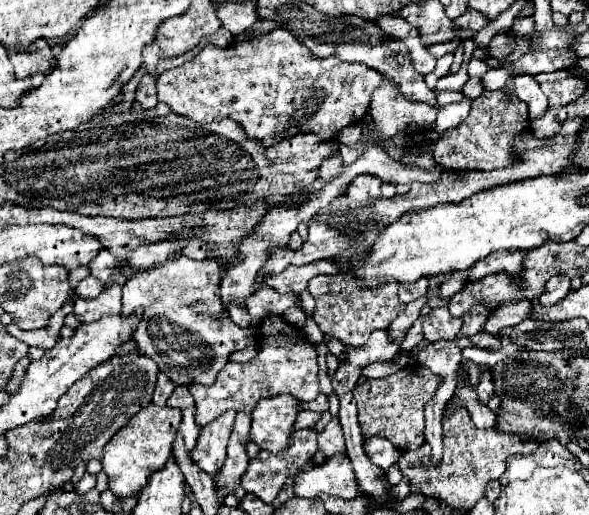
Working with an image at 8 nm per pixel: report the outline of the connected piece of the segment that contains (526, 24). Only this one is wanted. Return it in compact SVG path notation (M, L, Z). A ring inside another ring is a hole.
M519 17L519 19L513 21L513 25L511 25L511 29L507 31L507 35L511 35L511 37L521 37L521 35L530 34L533 29L533 17Z

